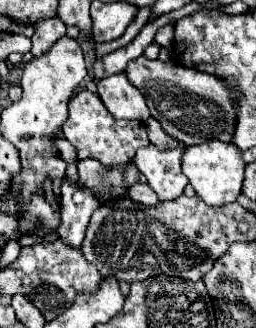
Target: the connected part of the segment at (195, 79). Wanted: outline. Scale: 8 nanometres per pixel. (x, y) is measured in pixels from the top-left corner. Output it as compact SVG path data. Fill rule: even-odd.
M145 56L131 60L125 68L125 76L145 96L151 116L161 122L169 136L189 146L207 140L231 142L235 130L235 106L227 86L221 80L215 80L215 76L171 62L149 60Z

